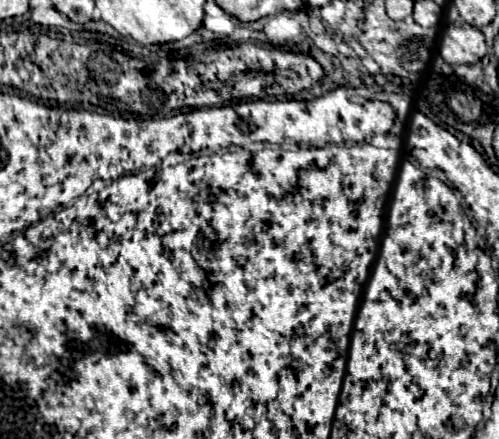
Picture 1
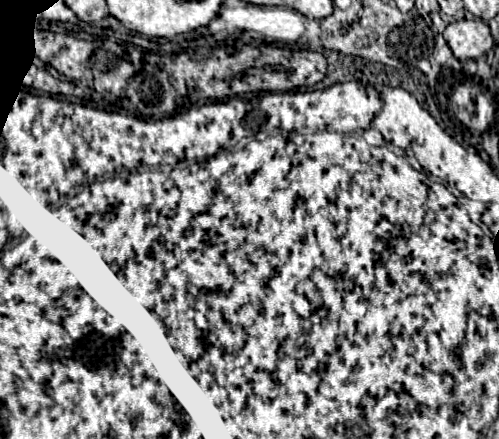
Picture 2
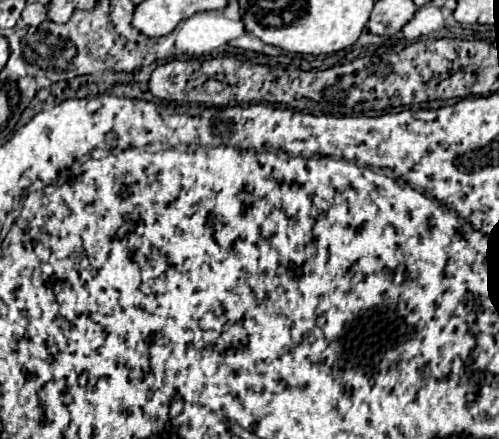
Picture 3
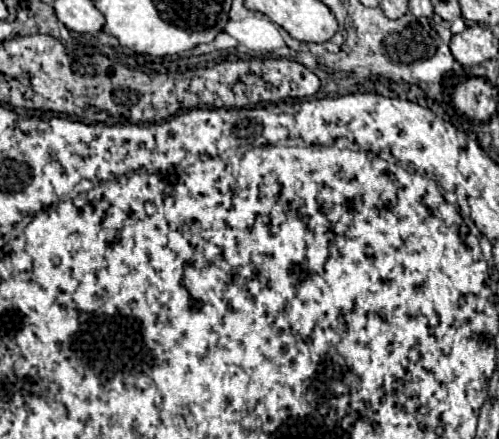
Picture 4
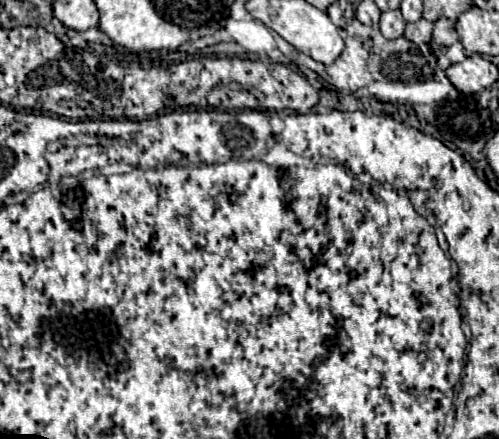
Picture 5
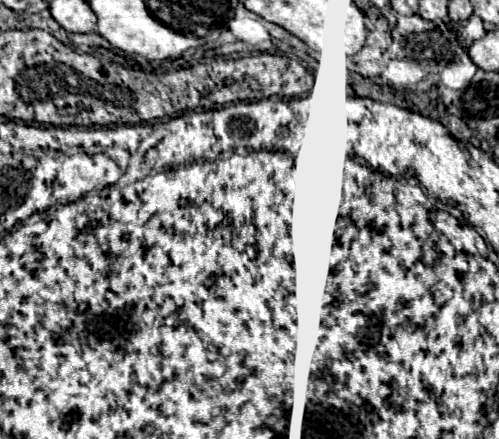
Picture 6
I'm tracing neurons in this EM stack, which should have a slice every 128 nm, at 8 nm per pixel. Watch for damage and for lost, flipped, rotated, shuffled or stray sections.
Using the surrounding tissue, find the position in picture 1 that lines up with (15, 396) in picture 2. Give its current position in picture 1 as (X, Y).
(35, 388)

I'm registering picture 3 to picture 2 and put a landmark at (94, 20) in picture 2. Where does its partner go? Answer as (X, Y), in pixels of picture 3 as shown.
(387, 35)

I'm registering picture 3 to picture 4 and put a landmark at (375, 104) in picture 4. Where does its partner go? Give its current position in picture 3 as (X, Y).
(86, 110)

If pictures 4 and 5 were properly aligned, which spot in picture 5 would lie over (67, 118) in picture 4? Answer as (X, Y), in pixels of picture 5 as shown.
(50, 109)

